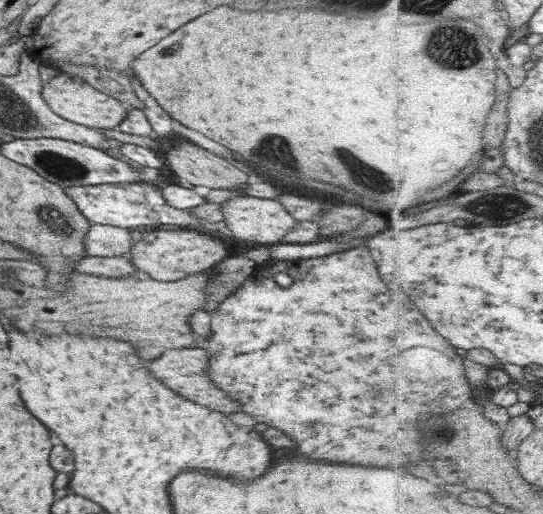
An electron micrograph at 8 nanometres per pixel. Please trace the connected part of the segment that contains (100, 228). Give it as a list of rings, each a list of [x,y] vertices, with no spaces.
[[[91,224],[84,238],[89,257],[128,256],[134,243],[132,230],[104,224]]]

